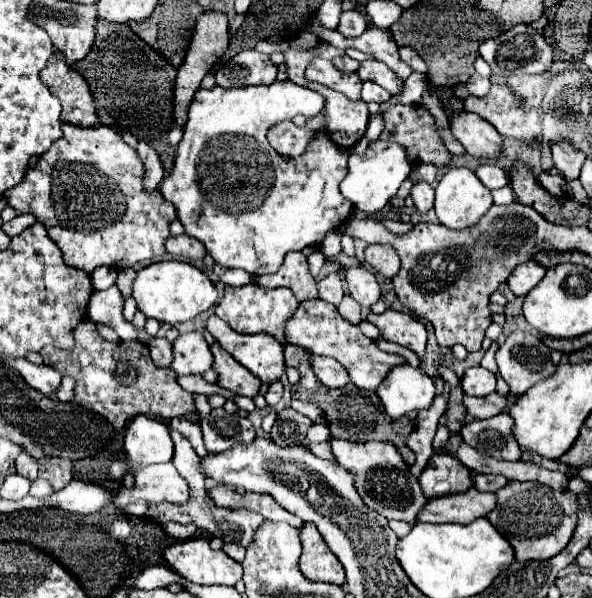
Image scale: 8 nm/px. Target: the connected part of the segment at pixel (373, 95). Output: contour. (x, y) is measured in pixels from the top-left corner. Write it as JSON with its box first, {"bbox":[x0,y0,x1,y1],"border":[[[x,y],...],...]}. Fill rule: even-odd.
{"bbox":[362,81,390,103],"border":[[[364,81],[364,85],[362,85],[362,99],[364,99],[366,103],[370,103],[370,101],[382,103],[382,101],[388,101],[390,95],[388,95],[388,91],[384,91],[380,85],[376,85],[376,83],[372,83],[372,81]]]}

